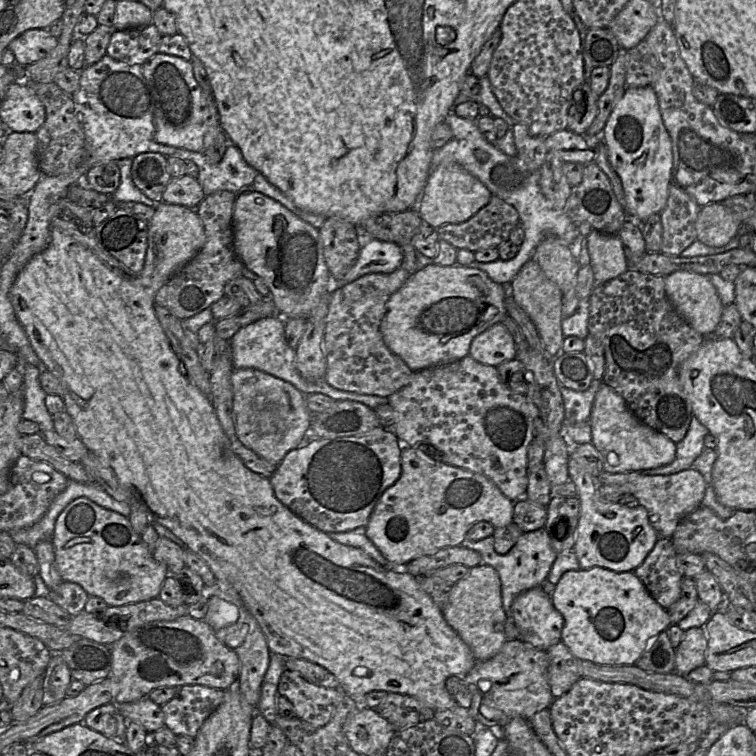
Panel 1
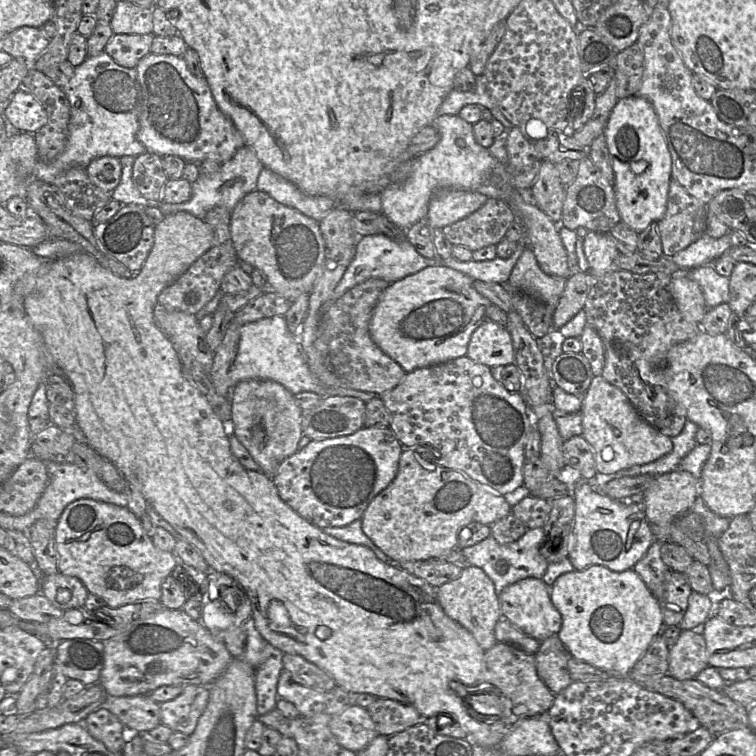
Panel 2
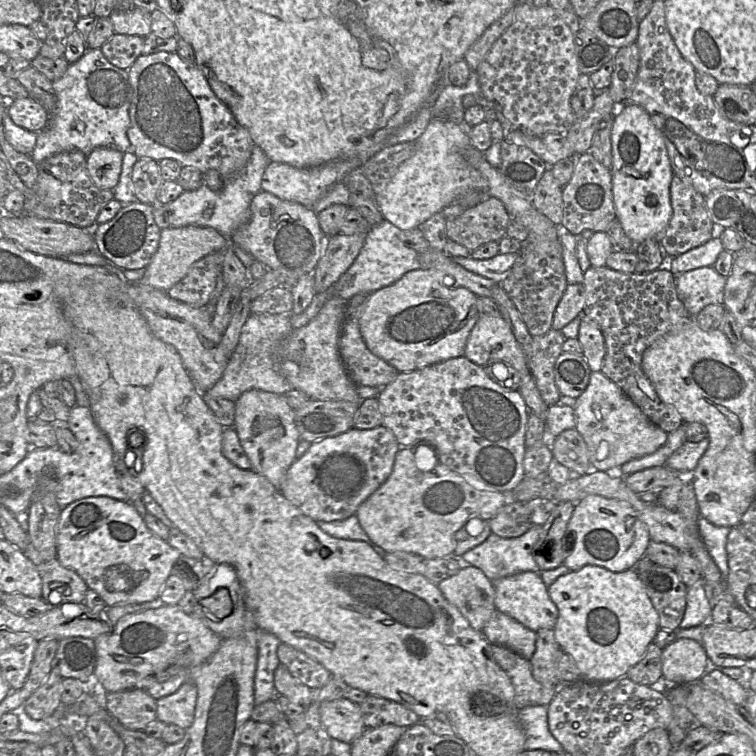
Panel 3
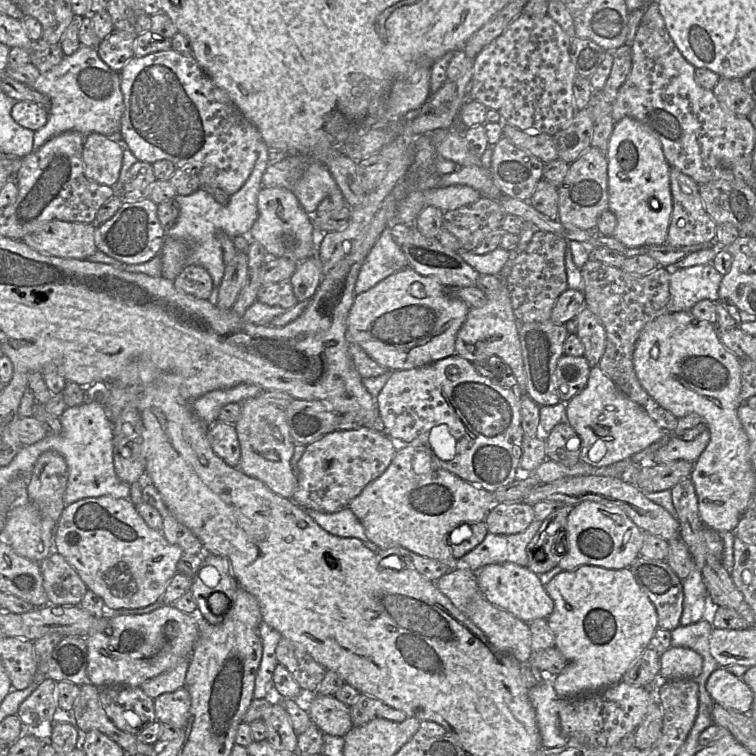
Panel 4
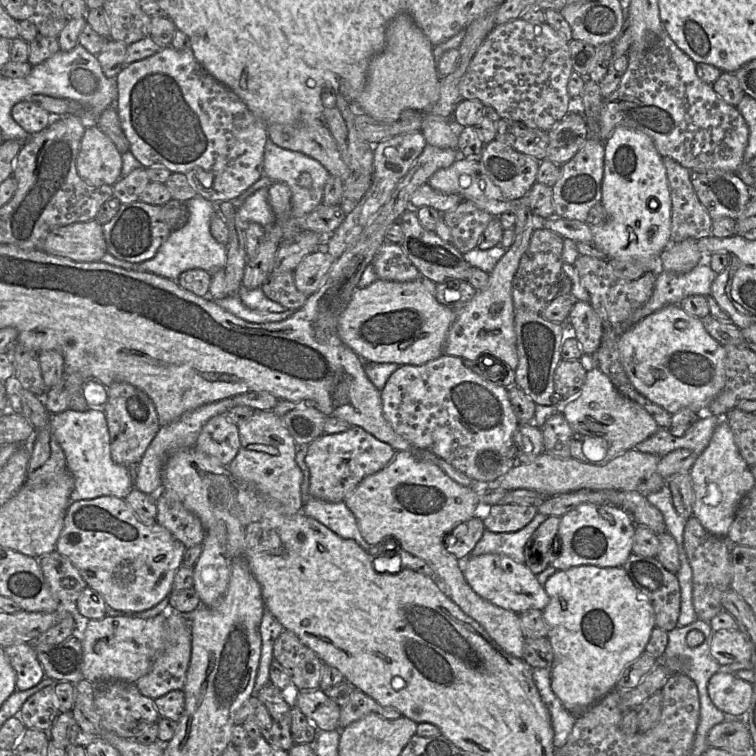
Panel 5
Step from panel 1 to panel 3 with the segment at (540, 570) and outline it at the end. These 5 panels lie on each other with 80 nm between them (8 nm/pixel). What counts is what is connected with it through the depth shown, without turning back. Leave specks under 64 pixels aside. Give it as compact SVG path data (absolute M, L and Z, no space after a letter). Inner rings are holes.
M533 524L519 537L504 538L491 533L478 546L461 557L471 566L482 570L491 580L525 571L540 572L532 549L538 541L543 525Z

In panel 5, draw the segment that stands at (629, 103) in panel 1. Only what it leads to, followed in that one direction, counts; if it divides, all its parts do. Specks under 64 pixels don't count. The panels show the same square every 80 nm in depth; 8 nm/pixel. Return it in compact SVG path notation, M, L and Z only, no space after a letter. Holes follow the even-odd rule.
M616 127L604 142L604 175L601 186L601 203L607 212L603 225L590 226L593 243L608 260L637 261L648 272L663 272L661 253L670 244L672 224L672 200L663 157L650 136L627 127Z

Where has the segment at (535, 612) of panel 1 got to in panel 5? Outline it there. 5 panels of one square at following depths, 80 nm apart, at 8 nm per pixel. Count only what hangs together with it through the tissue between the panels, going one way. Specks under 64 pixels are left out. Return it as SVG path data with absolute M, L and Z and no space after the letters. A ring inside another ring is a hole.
M503 554L469 556L463 576L479 596L517 614L530 609L543 610L550 601L544 586L538 581L537 575L525 563L518 563Z

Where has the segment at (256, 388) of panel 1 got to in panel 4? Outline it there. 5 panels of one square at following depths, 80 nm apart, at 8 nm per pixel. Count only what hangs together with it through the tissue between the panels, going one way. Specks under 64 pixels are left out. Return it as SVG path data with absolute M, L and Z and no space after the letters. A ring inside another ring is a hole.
M251 398L241 403L241 416L234 426L241 451L237 468L245 475L262 481L281 497L292 499L298 483L291 467L296 443L291 436L285 410L257 398Z

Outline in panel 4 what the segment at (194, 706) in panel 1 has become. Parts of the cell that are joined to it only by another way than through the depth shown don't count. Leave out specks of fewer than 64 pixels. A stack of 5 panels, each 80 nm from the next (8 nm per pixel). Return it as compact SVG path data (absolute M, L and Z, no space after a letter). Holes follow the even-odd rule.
M185 686L154 699L156 719L162 724L172 724L179 729L187 723L190 706L191 696Z

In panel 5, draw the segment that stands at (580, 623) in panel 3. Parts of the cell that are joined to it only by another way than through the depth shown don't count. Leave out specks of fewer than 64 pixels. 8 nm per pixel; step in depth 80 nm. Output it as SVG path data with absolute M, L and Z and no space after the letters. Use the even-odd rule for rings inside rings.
M579 565L557 570L543 585L550 601L542 610L553 647L551 687L563 706L579 716L617 687L625 668L643 652L656 627L653 605L622 566Z

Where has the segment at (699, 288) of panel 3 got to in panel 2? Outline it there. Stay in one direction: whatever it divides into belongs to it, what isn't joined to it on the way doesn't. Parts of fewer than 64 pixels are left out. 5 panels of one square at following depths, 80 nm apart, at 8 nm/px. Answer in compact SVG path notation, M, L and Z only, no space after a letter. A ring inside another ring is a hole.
M713 265L693 268L688 271L687 276L700 285L708 309L722 303L728 303L729 278L720 275Z

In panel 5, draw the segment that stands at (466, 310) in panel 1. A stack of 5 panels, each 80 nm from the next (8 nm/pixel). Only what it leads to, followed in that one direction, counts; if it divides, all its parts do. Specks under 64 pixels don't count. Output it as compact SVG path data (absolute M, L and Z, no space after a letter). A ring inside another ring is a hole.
M423 276L409 282L377 279L363 289L355 289L339 317L338 334L365 362L423 365L443 354L454 319L454 308L437 301L432 280Z

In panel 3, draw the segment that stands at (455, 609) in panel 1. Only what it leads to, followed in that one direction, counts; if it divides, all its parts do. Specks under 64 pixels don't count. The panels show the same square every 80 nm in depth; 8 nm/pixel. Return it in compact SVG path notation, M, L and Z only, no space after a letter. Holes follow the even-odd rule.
M468 566L437 584L445 599L455 606L472 628L482 632L496 610L493 582L477 567Z

